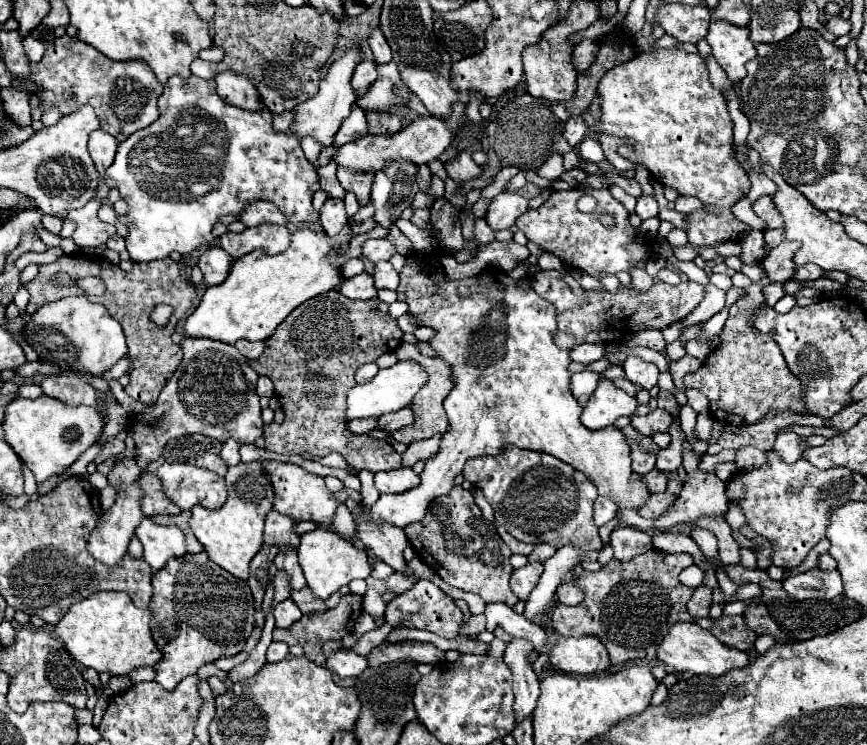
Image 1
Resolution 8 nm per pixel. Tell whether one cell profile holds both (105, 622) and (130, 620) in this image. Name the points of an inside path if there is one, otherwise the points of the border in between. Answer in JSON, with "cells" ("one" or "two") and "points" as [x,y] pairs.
{"cells":"one","points":[[118,621]]}

